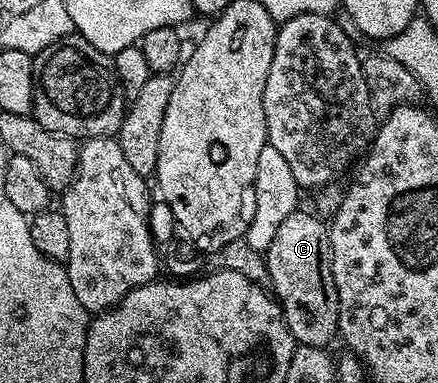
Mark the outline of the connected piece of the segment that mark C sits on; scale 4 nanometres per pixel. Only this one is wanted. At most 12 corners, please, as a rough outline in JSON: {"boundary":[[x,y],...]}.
{"boundary":[[289,213],[265,258],[296,344],[339,335],[328,224]]}

